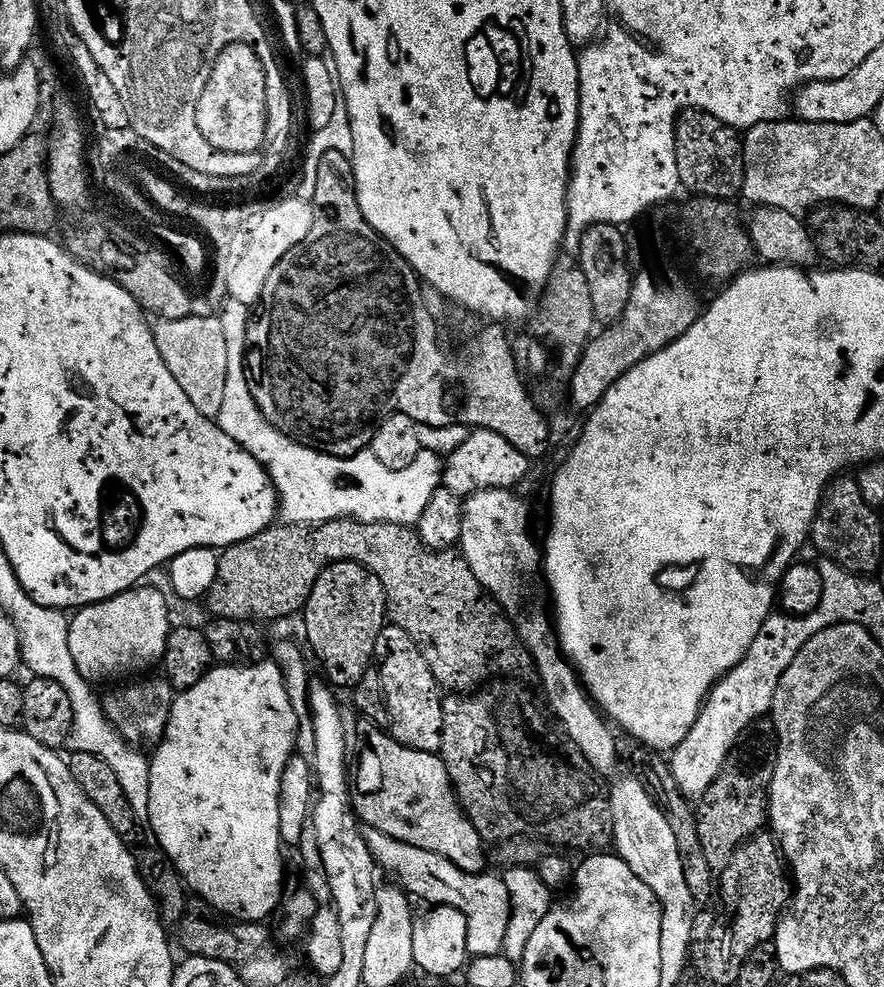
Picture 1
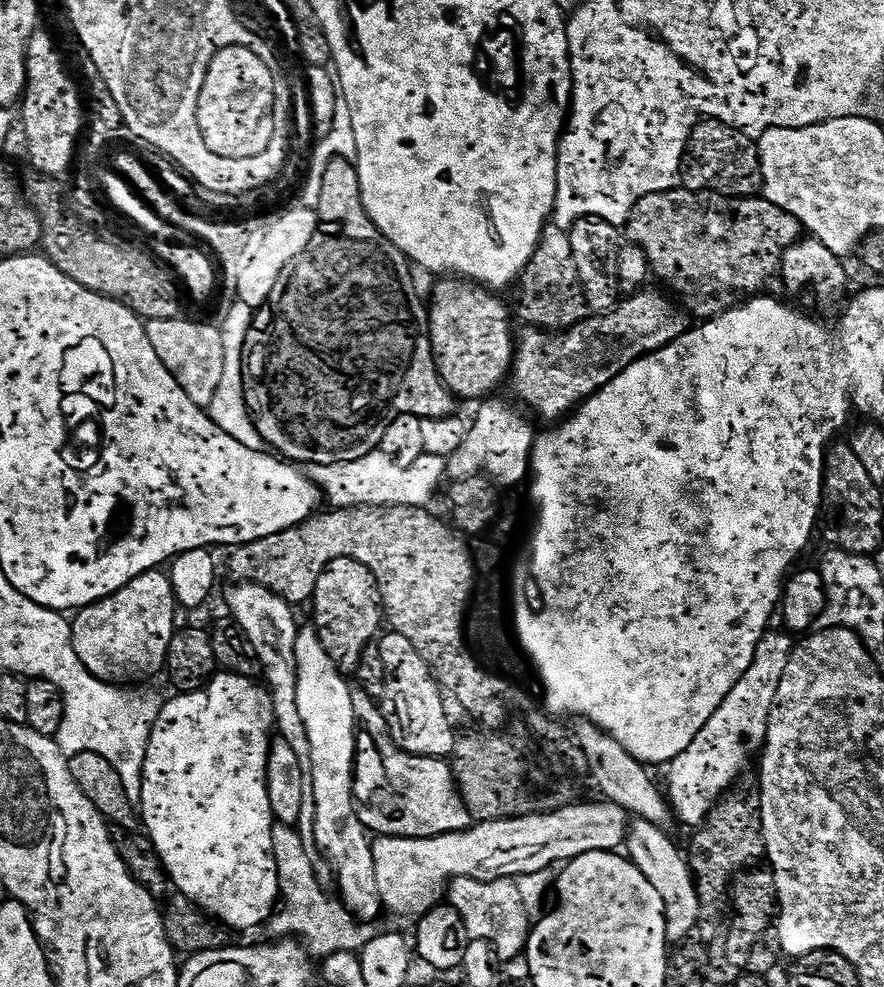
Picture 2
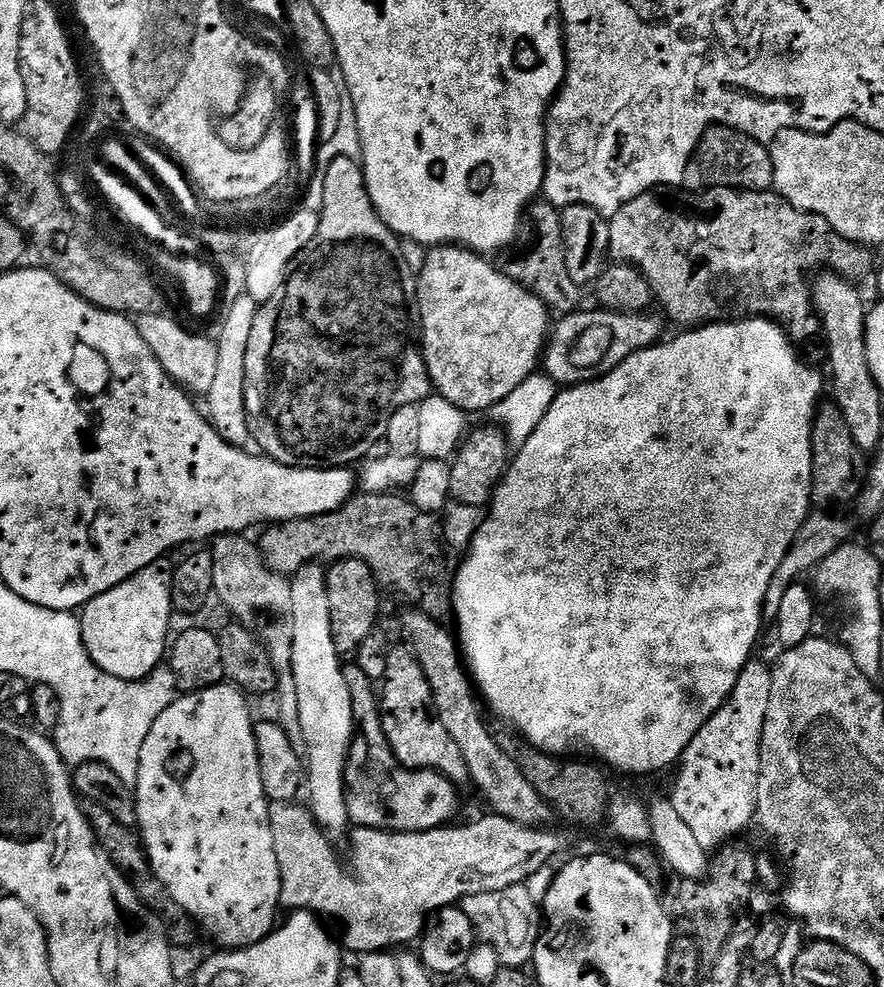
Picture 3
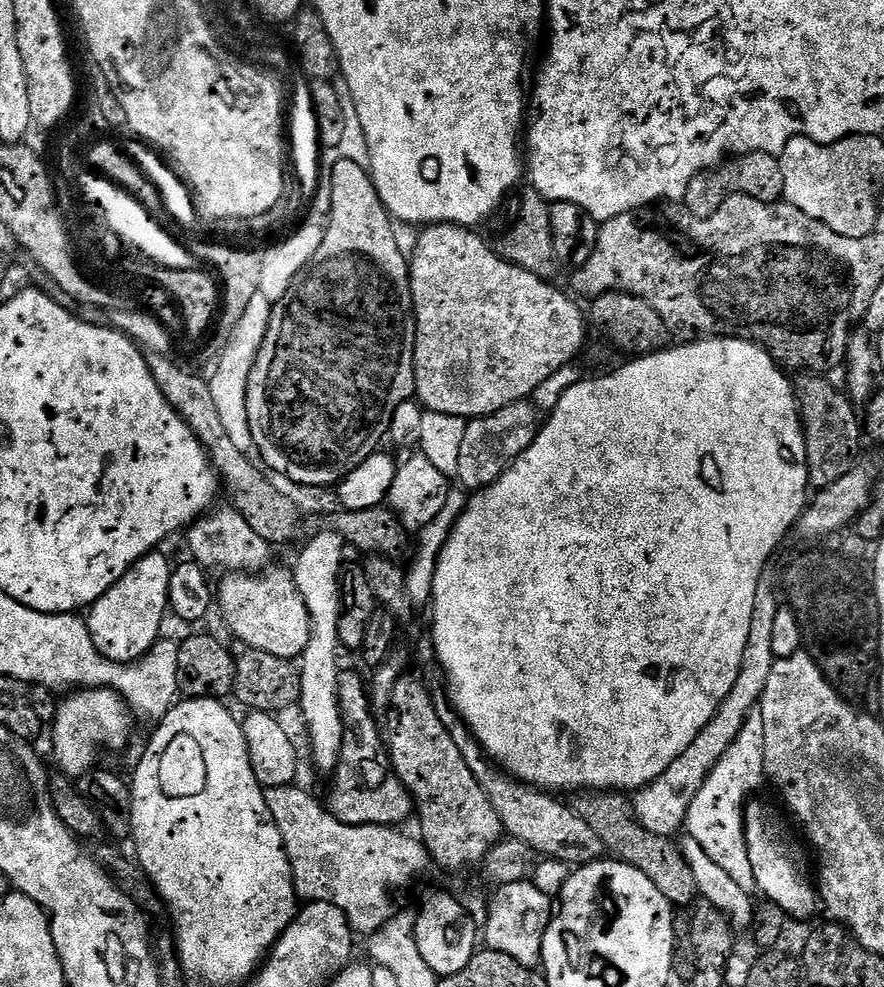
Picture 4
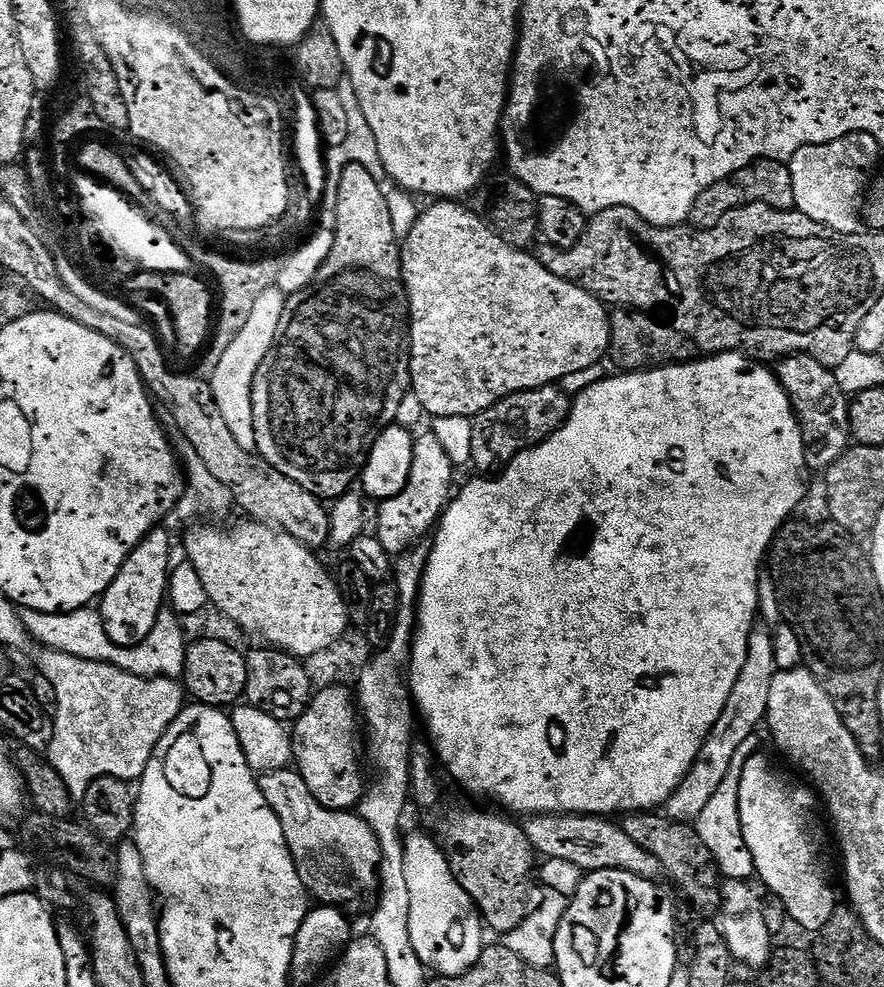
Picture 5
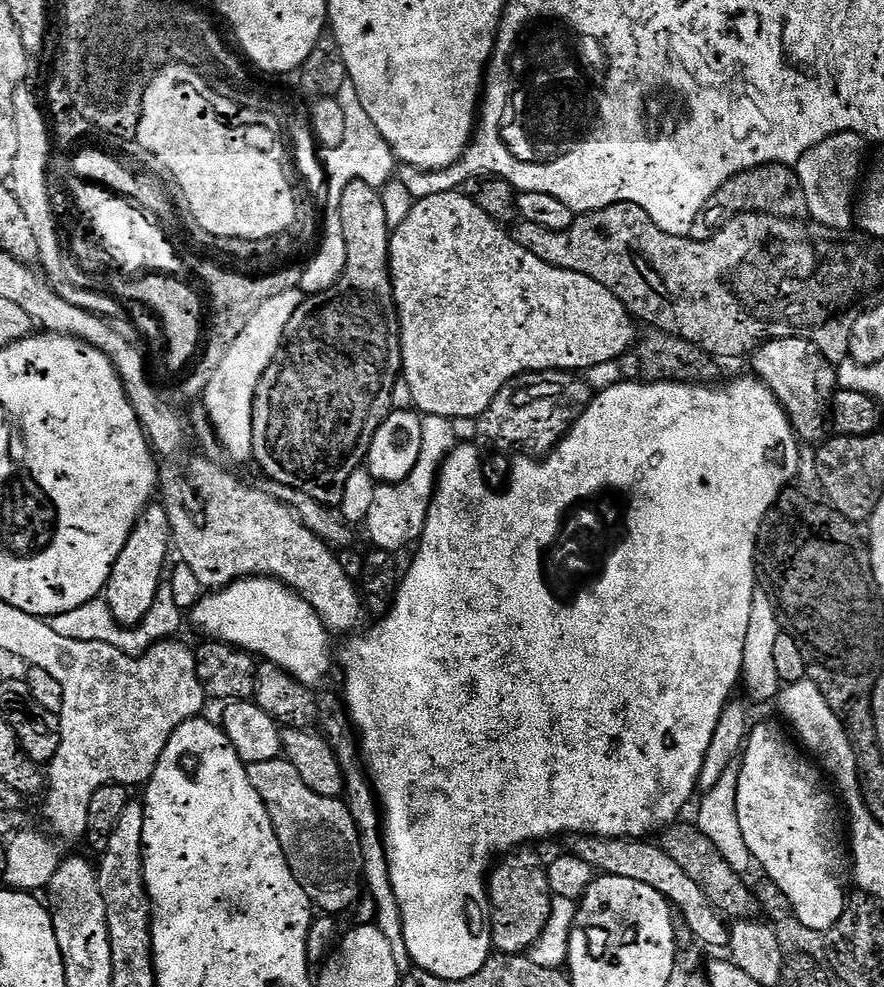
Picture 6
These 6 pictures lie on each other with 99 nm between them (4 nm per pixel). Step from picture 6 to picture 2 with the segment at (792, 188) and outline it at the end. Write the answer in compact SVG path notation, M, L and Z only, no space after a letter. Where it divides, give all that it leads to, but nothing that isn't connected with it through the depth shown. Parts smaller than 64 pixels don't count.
M707 118L690 134L680 163L679 183L691 192L717 192L723 196L756 196L762 188L762 166L757 141L721 120Z

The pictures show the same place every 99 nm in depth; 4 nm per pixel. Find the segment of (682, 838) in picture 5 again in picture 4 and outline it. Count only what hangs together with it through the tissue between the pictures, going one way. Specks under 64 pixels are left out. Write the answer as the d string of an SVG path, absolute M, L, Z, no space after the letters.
M585 790L573 800L576 801L571 801L570 807L594 829L598 838L602 838L605 849L615 859L623 860L625 864L642 870L642 874L646 874L646 878L650 878L650 882L658 886L658 890L673 906L677 909L684 908L697 899L694 874L684 861L679 847L667 836L647 832L637 822L632 810L632 801L627 795L607 790Z

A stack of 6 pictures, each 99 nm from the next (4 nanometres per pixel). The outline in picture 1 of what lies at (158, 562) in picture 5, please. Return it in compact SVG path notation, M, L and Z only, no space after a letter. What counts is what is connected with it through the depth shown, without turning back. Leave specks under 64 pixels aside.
M137 586L109 600L90 604L71 617L70 654L74 654L74 666L78 666L84 680L120 682L147 673L147 668L155 664L157 667L163 661L168 635L174 627L173 621L168 621L168 600L158 589L144 587Z

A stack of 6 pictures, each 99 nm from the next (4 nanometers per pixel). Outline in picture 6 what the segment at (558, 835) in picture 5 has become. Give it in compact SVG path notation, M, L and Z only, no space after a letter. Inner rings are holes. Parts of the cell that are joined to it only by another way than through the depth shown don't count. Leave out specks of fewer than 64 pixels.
M572 834L567 837L567 851L573 856L582 858L582 862L590 862L593 873L605 876L617 876L618 878L634 878L634 882L643 882L645 886L654 886L658 894L672 905L678 913L679 919L688 924L693 930L694 938L701 945L708 948L727 949L730 944L730 924L721 913L716 911L713 904L702 894L702 890L666 854L659 843L649 842L644 838L614 838L613 836L585 836ZM652 843L652 844L648 844Z

